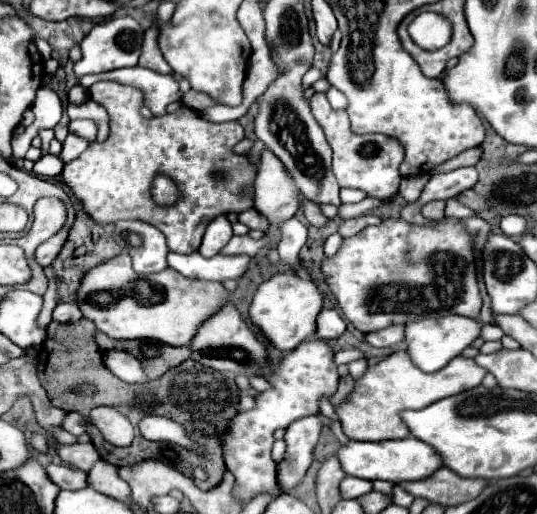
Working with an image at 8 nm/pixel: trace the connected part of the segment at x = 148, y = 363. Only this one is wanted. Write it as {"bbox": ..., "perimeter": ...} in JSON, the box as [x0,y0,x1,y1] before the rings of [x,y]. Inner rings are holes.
{"bbox":[95,332,191,380],"perimeter":[[[97,332],[95,342],[101,350],[123,350],[139,358],[149,380],[163,376],[191,356],[187,346],[169,346],[159,340],[111,340],[103,332]]]}

